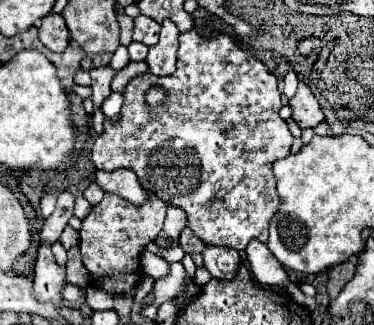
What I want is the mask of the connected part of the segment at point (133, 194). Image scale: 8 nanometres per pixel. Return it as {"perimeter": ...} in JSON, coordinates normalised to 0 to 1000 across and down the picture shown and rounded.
{"perimeter":[[[313,520],[313,526],[297,526],[297,532],[265,526],[254,557],[265,563],[265,575],[275,588],[307,594],[307,600],[350,618],[356,631],[382,631],[393,618],[393,594],[372,569],[366,538],[350,520]]]}

